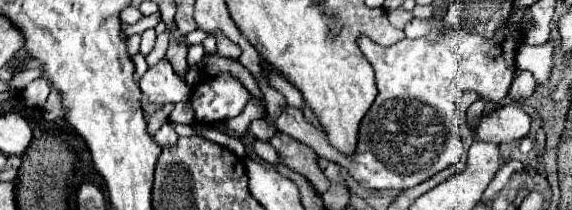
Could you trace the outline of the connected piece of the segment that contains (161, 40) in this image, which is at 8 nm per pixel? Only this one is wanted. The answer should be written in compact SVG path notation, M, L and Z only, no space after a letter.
M168 27L163 34L157 36L153 50L145 57L149 67L154 66L165 57L169 45L169 34L170 28Z

